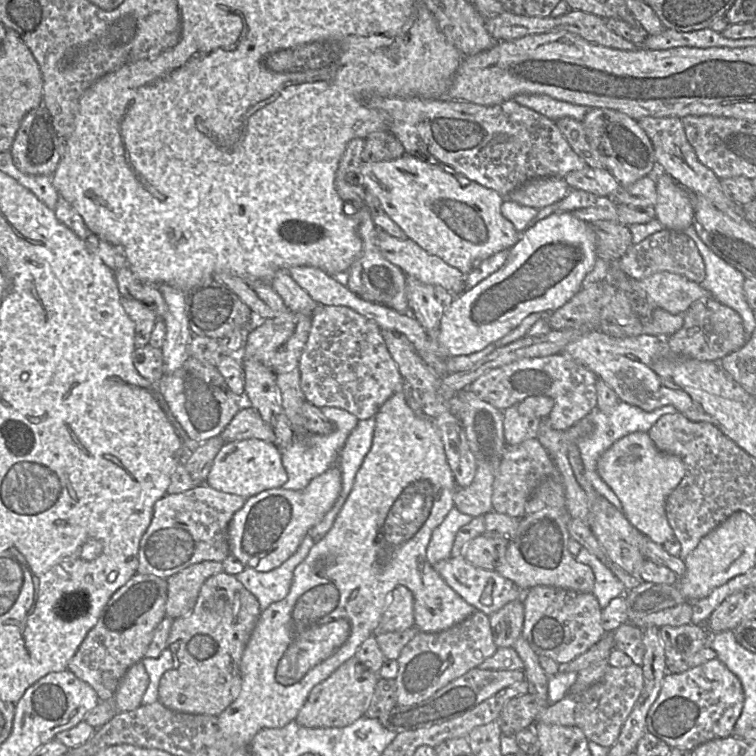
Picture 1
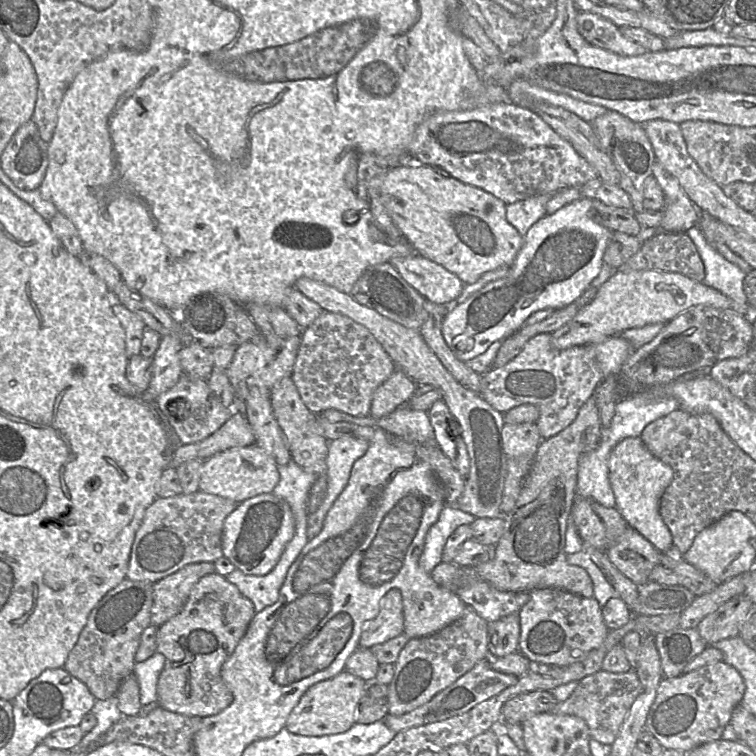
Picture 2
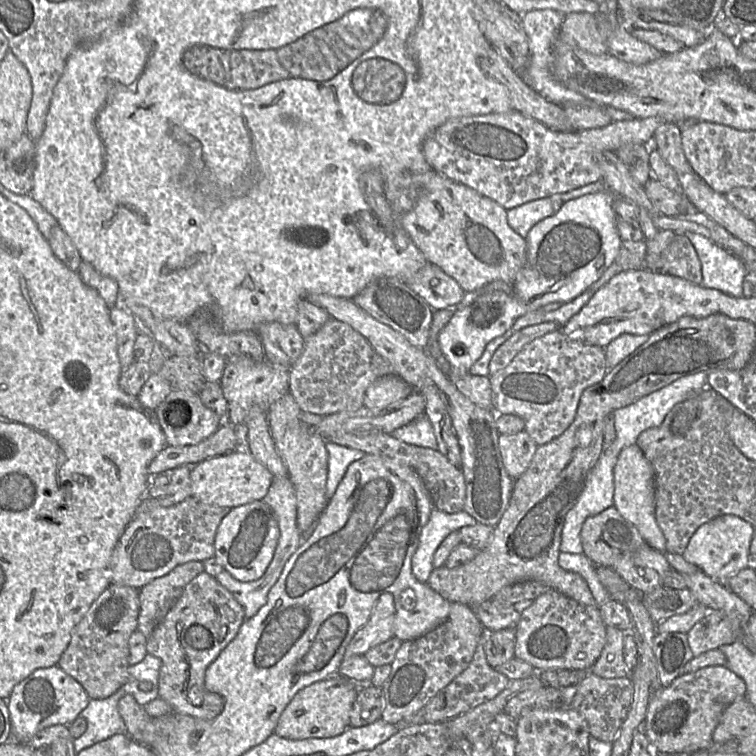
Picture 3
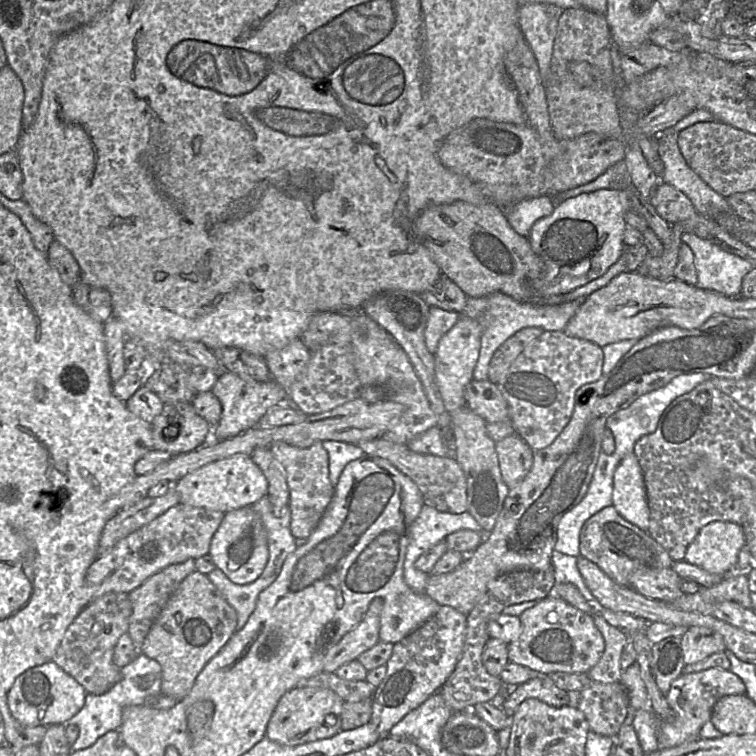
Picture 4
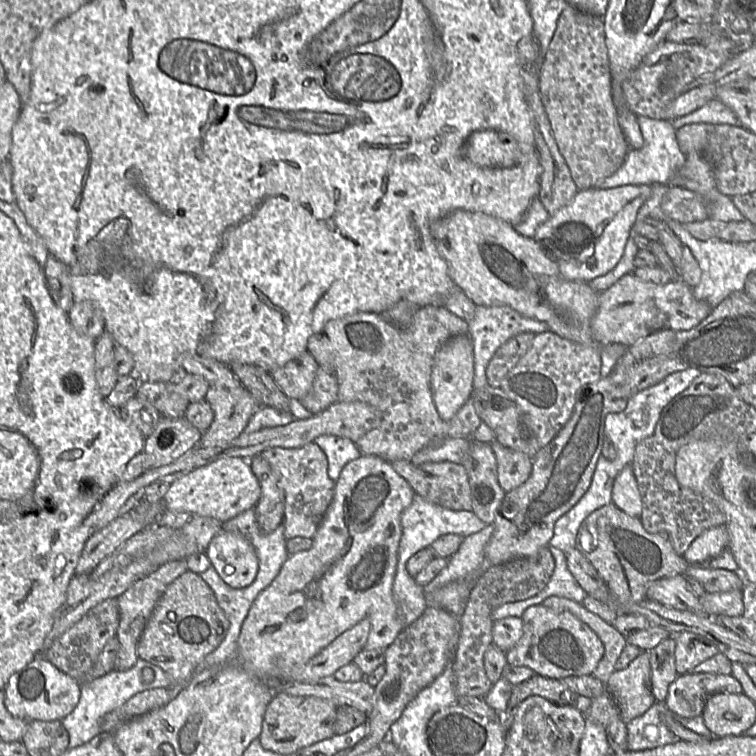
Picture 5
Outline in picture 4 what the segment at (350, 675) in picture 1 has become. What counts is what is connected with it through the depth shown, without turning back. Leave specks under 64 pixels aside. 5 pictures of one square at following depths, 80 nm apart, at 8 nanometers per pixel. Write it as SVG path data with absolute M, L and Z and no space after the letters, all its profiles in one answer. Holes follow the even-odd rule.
M297 686L287 691L278 701L267 727L266 738L283 746L329 739L341 729L343 699L334 691L319 687Z

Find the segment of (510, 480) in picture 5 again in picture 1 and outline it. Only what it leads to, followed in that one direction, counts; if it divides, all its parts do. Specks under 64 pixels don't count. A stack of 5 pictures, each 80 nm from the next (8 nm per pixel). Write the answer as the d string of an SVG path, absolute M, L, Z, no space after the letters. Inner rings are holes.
M517 405L504 410L504 440L506 445L516 445L537 438L541 418L522 415Z

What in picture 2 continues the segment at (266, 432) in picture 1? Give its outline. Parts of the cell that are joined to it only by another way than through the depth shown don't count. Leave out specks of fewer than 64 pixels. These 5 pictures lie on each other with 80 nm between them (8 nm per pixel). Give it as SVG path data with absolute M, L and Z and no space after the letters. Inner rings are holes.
M236 408L228 420L204 440L182 444L173 453L170 466L178 467L192 460L207 460L213 455L234 447L254 444L255 437L243 409Z

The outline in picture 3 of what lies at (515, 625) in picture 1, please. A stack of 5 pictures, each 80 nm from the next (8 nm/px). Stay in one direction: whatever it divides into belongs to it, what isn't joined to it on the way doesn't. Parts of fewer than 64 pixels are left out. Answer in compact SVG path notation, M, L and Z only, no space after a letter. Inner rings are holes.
M516 627L484 633L484 651L487 662L496 668L514 657Z

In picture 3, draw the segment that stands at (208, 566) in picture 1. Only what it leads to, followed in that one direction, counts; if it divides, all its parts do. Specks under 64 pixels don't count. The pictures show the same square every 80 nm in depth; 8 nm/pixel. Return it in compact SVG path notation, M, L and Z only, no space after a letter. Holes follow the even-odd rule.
M192 560L177 565L169 573L140 588L137 630L148 638L182 595L186 585L203 571L203 562Z

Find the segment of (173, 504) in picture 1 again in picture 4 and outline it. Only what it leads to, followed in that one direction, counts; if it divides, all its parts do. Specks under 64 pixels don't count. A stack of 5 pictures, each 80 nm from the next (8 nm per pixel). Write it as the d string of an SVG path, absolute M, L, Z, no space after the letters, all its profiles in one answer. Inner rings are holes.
M177 504L121 539L109 551L99 554L86 572L86 582L94 587L94 599L110 592L130 593L163 568L209 554L212 537L226 513Z

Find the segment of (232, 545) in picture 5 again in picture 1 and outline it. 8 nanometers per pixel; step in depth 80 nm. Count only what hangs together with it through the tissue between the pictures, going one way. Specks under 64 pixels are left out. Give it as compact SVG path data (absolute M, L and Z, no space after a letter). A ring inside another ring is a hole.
M335 464L312 479L302 490L278 487L247 498L228 525L230 555L240 561L245 568L259 572L269 572L279 567L295 553L309 530L333 507L341 487L341 470Z

